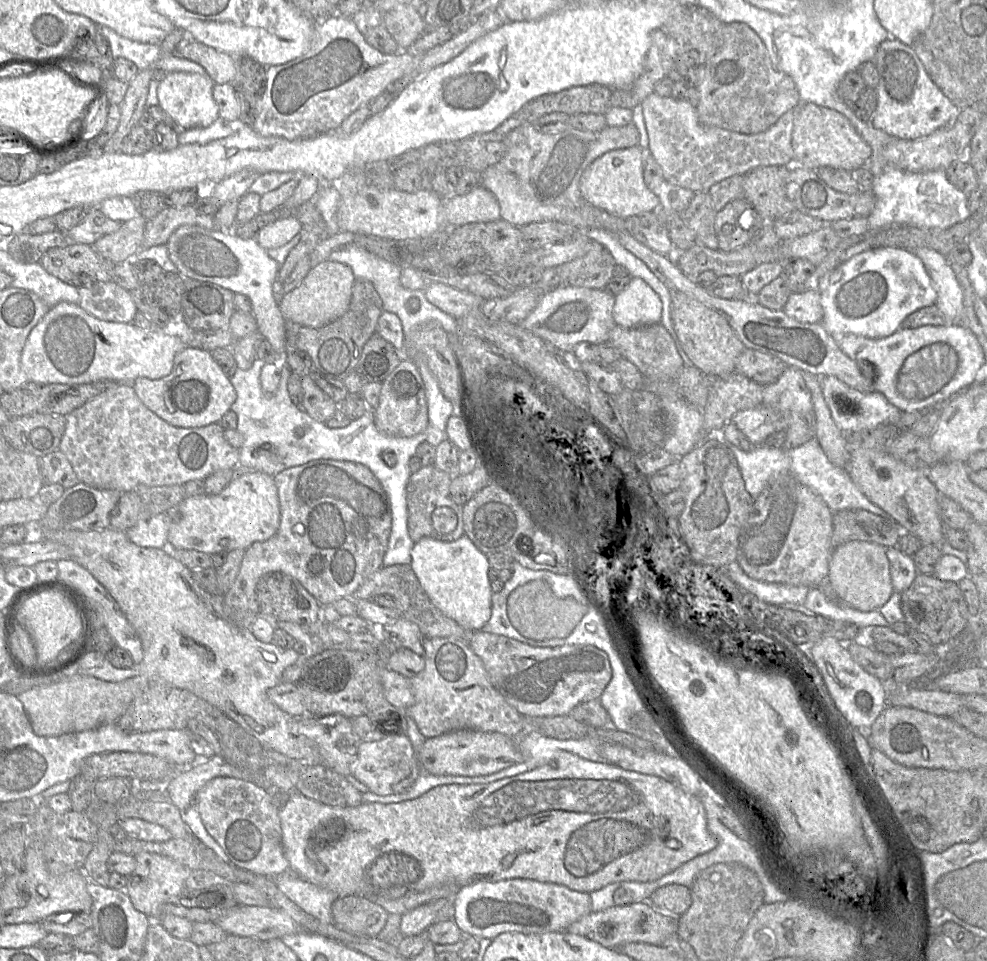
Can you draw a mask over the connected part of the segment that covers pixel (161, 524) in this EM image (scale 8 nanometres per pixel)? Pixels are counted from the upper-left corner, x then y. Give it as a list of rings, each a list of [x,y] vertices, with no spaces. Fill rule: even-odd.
[[[172,507],[166,512],[153,515],[147,520],[139,520],[125,531],[127,537],[140,547],[160,548],[167,542],[170,526],[179,518],[179,509]]]

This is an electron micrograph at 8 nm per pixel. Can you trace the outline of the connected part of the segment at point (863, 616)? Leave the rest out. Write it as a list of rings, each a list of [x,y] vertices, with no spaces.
[[[819,587],[810,588],[804,605],[817,615],[848,621],[860,627],[891,626],[879,610],[864,612],[853,609],[842,602],[830,600]]]

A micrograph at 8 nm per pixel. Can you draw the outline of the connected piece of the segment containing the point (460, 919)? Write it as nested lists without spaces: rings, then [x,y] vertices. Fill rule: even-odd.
[[[531,879],[481,881],[461,887],[452,898],[453,920],[465,937],[493,940],[502,933],[544,934],[563,932],[592,912],[589,893]]]

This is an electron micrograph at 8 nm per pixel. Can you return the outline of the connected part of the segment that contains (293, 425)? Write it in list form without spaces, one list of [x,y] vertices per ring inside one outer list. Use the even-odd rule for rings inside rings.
[[[255,360],[250,369],[237,369],[230,381],[237,393],[237,398],[230,410],[238,416],[236,430],[243,435],[244,443],[239,449],[239,465],[246,470],[263,472],[275,476],[281,471],[304,465],[310,461],[330,459],[337,461],[350,461],[366,466],[377,477],[388,495],[391,513],[392,528],[388,541],[387,551],[383,558],[383,566],[411,564],[411,551],[414,542],[408,534],[408,510],[406,503],[406,486],[410,474],[409,461],[415,455],[416,448],[422,442],[428,442],[436,447],[448,440],[445,432],[450,416],[460,415],[453,404],[443,395],[436,378],[430,372],[423,360],[413,361],[421,375],[428,407],[428,426],[426,430],[412,437],[393,437],[382,434],[374,423],[374,412],[367,406],[364,415],[353,420],[347,427],[331,429],[326,424],[312,419],[305,411],[298,409],[292,402],[288,392],[288,379],[291,375],[289,366],[281,361],[281,377],[278,389],[274,395],[265,394],[261,388],[260,374],[264,360]],[[300,427],[307,429],[302,437],[297,436]],[[391,452],[395,454],[394,466],[387,465],[382,455]]]

